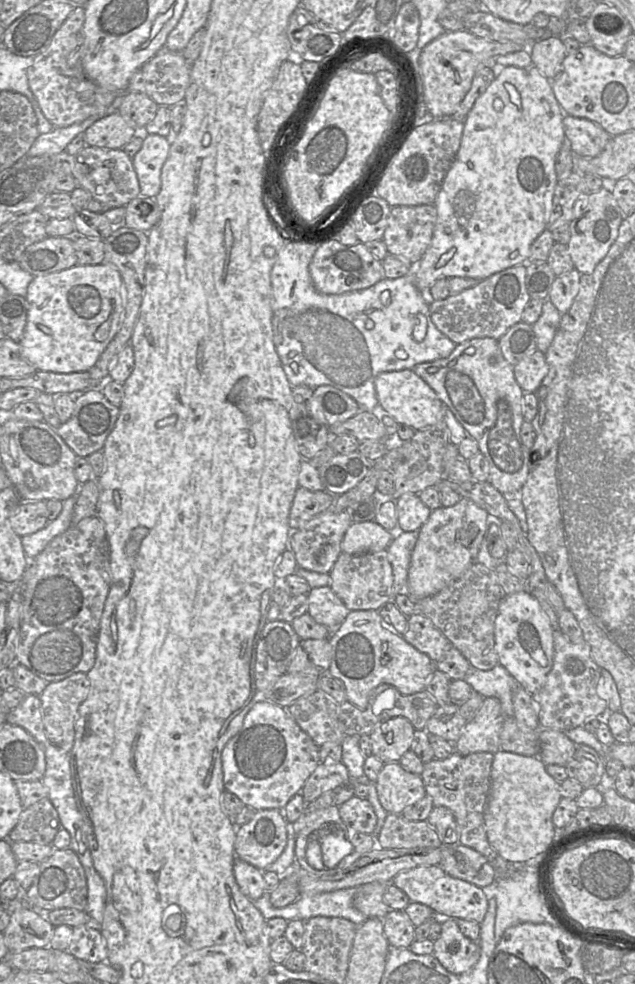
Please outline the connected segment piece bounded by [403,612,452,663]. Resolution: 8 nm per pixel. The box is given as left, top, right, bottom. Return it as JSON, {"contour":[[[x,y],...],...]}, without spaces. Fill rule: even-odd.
{"contour":[[[419,612],[408,617],[408,627],[403,637],[434,663],[440,661],[452,646],[433,622]]]}

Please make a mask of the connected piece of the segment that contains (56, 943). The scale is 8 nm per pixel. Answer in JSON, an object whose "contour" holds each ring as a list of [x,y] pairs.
{"contour":[[[94,924],[73,928],[68,925],[55,926],[49,946],[52,949],[68,950],[77,959],[92,963],[106,962],[108,958],[106,941]]]}

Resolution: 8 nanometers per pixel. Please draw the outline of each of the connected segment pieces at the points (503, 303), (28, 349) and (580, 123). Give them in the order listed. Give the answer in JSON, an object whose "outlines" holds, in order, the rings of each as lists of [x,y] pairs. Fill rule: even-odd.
{"outlines":[[[[519,264],[497,272],[458,294],[450,294],[442,300],[430,301],[429,311],[432,322],[455,344],[473,338],[489,337],[498,340],[510,327],[522,322],[523,310],[531,299],[525,280],[525,264]]],[[[111,264],[75,265],[43,276],[29,283],[25,299],[28,303],[27,322],[18,342],[22,355],[37,371],[73,373],[88,371],[117,334],[124,314],[123,281]]],[[[564,114],[563,128],[565,141],[575,156],[595,157],[607,145],[609,135],[599,124]]]]}

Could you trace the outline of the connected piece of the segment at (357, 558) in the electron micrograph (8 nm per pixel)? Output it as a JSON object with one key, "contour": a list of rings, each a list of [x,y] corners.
{"contour":[[[387,549],[378,552],[350,555],[341,553],[330,573],[330,587],[350,611],[375,610],[393,601],[393,570]]]}

